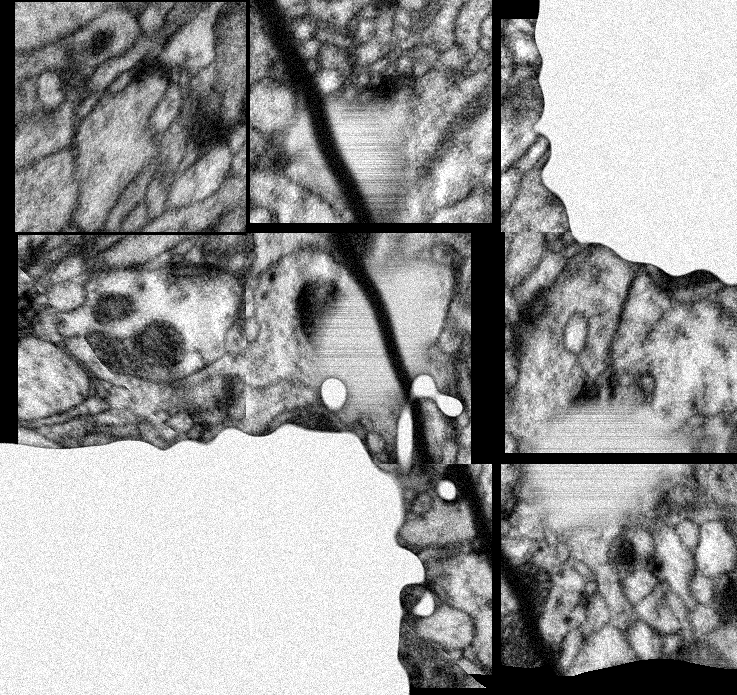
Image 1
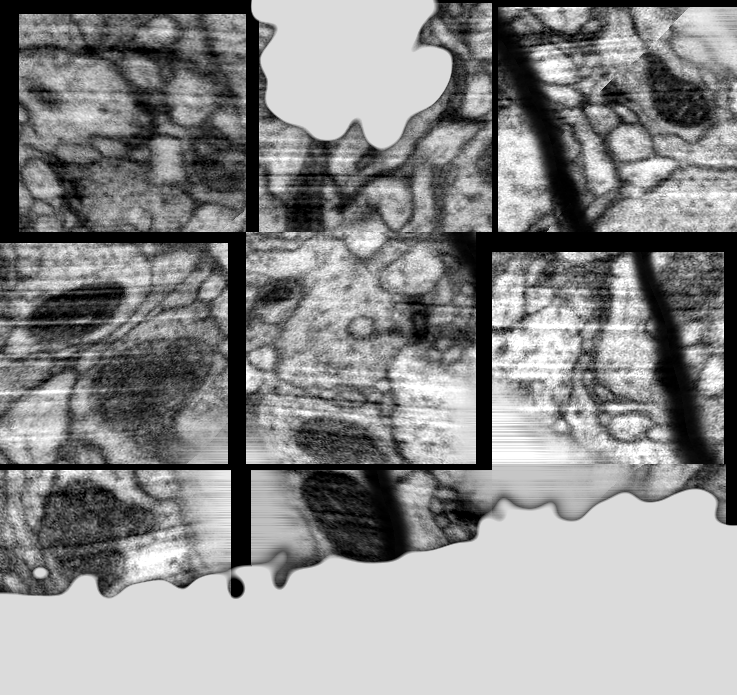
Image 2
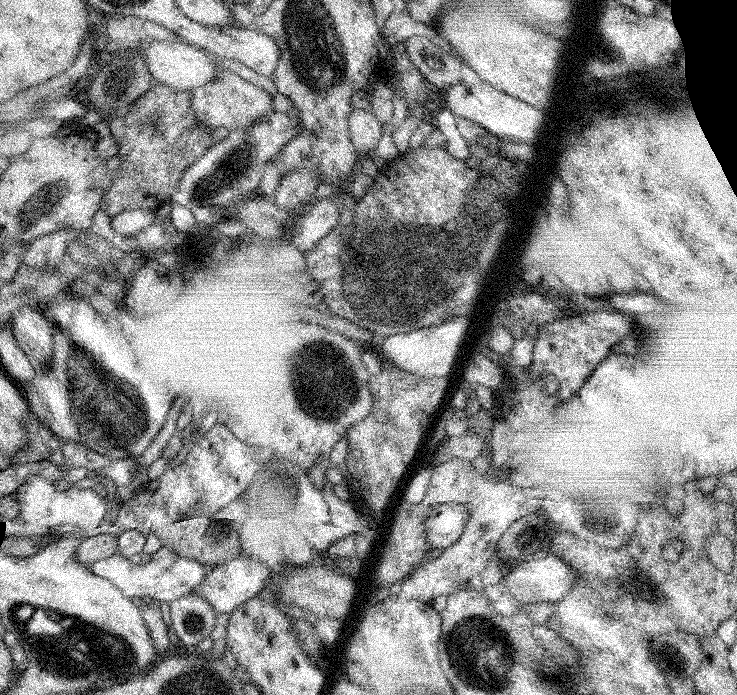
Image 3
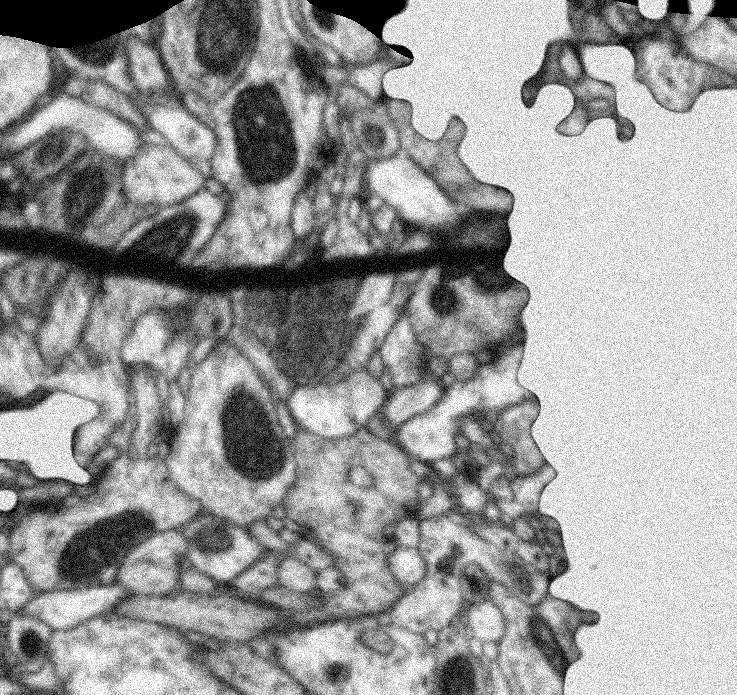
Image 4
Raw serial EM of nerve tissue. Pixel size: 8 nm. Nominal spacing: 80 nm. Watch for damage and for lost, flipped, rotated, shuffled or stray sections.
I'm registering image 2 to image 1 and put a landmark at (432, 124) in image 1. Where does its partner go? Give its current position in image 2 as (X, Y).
(198, 432)

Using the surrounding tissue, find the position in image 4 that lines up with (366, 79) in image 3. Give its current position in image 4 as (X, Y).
(309, 162)

